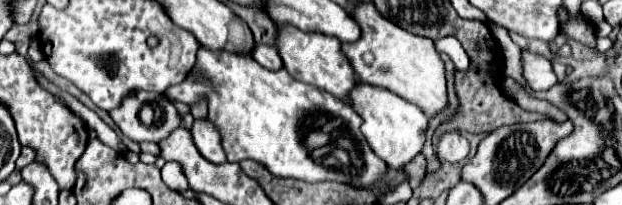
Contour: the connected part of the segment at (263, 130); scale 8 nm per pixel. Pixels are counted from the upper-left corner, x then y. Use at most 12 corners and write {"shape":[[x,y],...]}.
{"shape":[[199,47],[165,95],[207,99],[227,159],[369,187],[361,117],[243,53]]}

